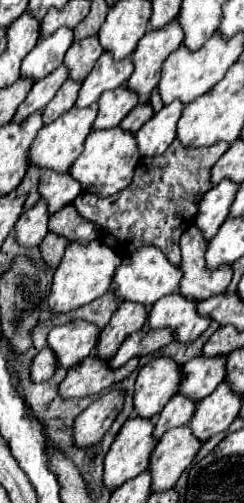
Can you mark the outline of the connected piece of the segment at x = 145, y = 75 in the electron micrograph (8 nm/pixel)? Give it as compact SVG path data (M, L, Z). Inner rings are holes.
M177 20L159 30L149 30L131 54L135 66L127 88L137 94L139 104L147 102L157 86L157 76L161 76L161 64L167 56L181 46L181 26Z

